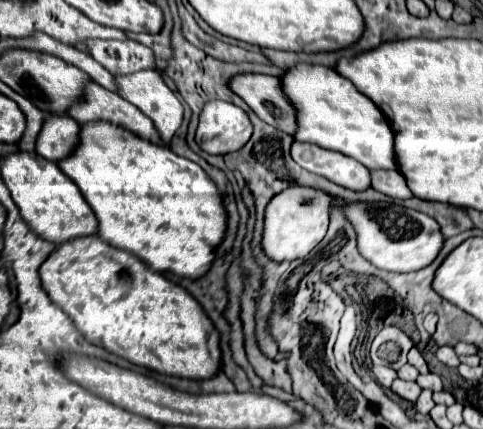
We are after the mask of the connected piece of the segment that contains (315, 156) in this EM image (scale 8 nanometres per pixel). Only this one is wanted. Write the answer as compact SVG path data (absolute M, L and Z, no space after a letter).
M294 142L292 144L292 158L304 170L324 176L334 184L340 184L348 190L362 192L370 188L370 170L360 164L358 160L344 156L340 152L332 152L320 148L316 144Z

